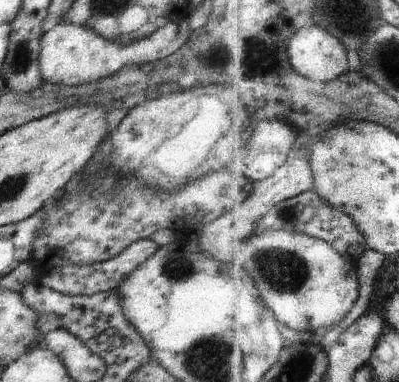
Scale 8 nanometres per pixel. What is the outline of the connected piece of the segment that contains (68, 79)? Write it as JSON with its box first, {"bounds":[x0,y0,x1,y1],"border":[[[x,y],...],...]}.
{"bounds":[39,20,191,87],"border":[[[182,20],[179,24],[170,21],[155,30],[148,38],[122,45],[102,38],[102,35],[88,27],[58,22],[39,38],[40,74],[44,82],[69,87],[93,83],[112,76],[126,65],[147,65],[173,55],[186,44],[191,32],[187,20]]]}

